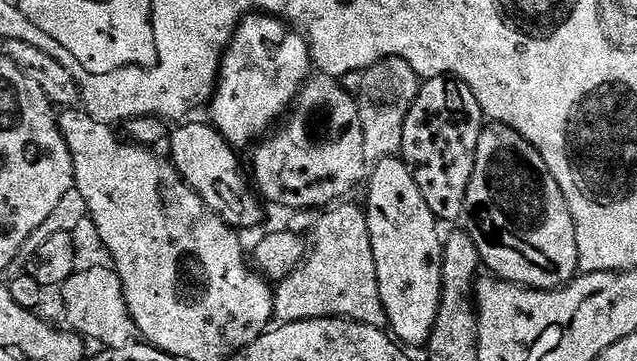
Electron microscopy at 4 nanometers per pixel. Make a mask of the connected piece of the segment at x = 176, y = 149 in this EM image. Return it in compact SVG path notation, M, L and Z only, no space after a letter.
M190 122L179 123L177 127L169 133L168 137L168 145L170 144L168 156L174 167L178 169L178 175L181 176L182 179L197 192L203 202L209 206L217 216L221 216L231 228L243 230L242 228L256 227L262 220L262 207L264 207L264 204L260 199L259 193L255 191L251 181L248 179L247 169L246 172L242 169L242 164L238 161L239 153L236 151L234 145L229 144L229 142L219 134L218 129L214 127L213 123L186 123Z

